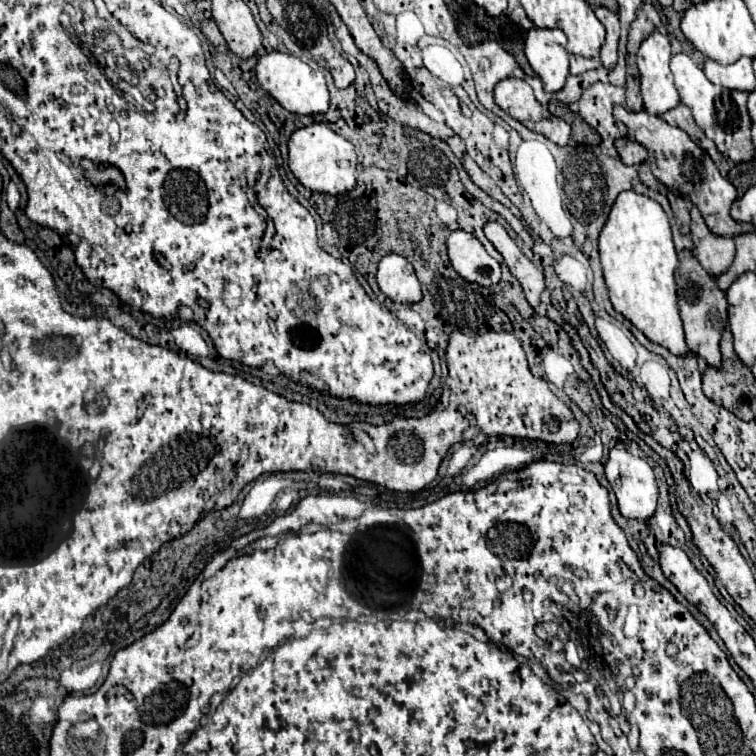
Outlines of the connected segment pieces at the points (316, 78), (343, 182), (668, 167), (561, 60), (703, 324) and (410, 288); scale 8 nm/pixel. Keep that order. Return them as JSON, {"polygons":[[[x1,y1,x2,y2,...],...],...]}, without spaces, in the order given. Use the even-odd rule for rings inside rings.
{"polygons":[[[272,50,268,54,262,54,256,64,256,80,258,84,274,98,282,108,286,108,292,114,300,116,310,116,310,114,322,114,328,110,328,88,326,88,326,78,320,70,310,68,306,62,300,58]],[[308,124,292,132,288,140,288,166,298,182,312,192,342,194,356,186,358,160,354,146,346,138,332,132,326,124]],[[614,106,614,118,624,122,630,136,648,150,648,164,652,168,652,174,670,192,676,192,686,200,690,200,694,206,698,206,712,234,734,238,740,232,754,232,752,224,738,224,730,218,730,206,736,200,736,188,726,178,720,176,710,156,702,152,700,146,694,144,684,130,666,124,660,116,652,116,646,110,630,112,630,110,624,110,622,106]],[[532,28,526,38,526,58,542,78,546,92,558,92,568,78,566,36,562,30]],[[690,250,678,254,680,266,676,270,676,284,678,284,678,304,680,316,684,322,688,350,702,358,708,366,720,368,722,354,720,354,720,338,722,332,728,328,728,302,726,294,716,286,714,278,700,266]],[[390,252,378,262,376,280,382,294,388,296,392,302,412,304,412,302,422,300,420,282,414,274,414,268,400,254]]]}

